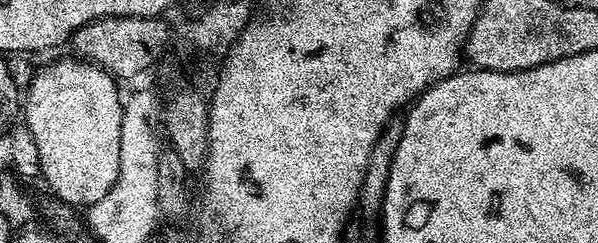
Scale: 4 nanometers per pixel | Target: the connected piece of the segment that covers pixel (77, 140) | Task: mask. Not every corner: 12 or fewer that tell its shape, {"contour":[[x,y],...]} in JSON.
{"contour":[[86,58],[32,75],[25,126],[67,204],[117,182],[124,101]]}

